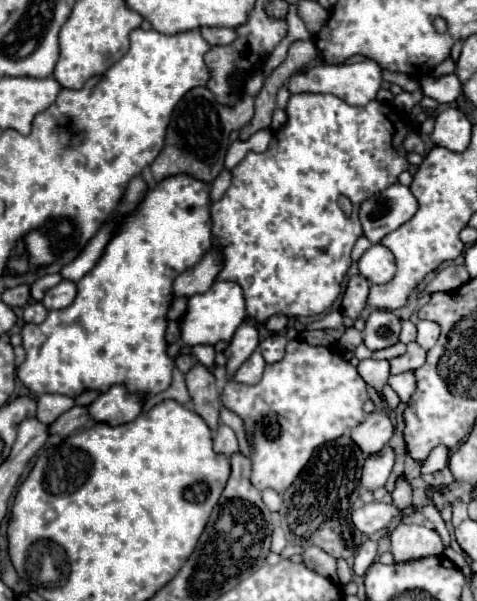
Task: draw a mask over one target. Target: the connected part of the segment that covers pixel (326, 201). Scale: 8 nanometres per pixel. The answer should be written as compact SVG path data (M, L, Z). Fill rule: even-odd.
M302 92L302 94L292 94L288 104L286 104L286 114L288 114L288 122L284 124L282 130L274 132L268 150L262 154L256 152L248 152L244 156L242 162L238 162L238 166L230 172L232 174L232 182L230 188L226 190L226 194L212 204L212 236L214 236L214 244L222 244L222 256L224 256L224 266L222 272L218 274L216 280L234 280L242 286L244 290L244 298L246 298L246 310L248 316L254 318L256 322L266 322L272 314L286 314L286 316L316 316L322 314L324 310L328 310L332 306L332 302L338 298L340 294L340 284L342 278L346 274L346 270L350 268L350 250L354 246L354 242L362 236L362 226L358 220L358 208L360 202L366 200L368 196L382 192L384 188L388 188L390 184L398 182L398 174L402 170L408 170L408 158L406 158L406 150L402 146L404 134L410 130L406 128L402 122L400 126L396 126L398 118L394 118L392 114L384 114L384 106L378 100L368 102L366 106L350 106L344 100L332 96L332 94L312 94L312 92ZM344 194L350 198L352 202L352 212L350 216L346 216L340 206L338 206L338 196Z

